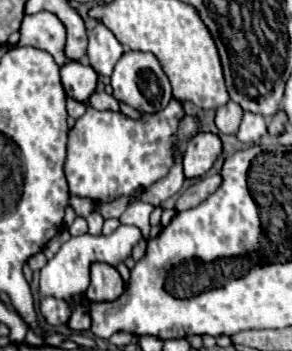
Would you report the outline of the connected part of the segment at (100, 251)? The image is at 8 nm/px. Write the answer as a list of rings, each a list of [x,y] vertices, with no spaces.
[[[120,225],[112,235],[104,237],[92,237],[90,233],[80,235],[80,237],[72,237],[70,241],[66,241],[60,251],[42,267],[40,271],[40,293],[44,297],[56,297],[56,299],[64,299],[64,301],[74,301],[74,297],[82,295],[88,285],[90,285],[90,265],[94,261],[104,261],[112,267],[116,267],[118,263],[124,263],[126,257],[130,257],[132,247],[140,241],[140,229],[134,225]]]

